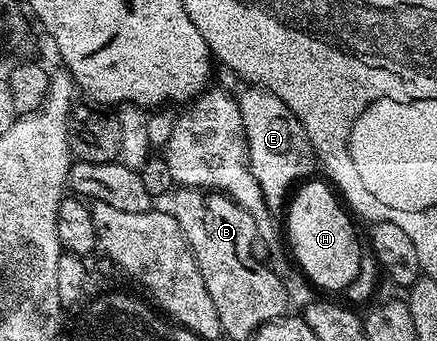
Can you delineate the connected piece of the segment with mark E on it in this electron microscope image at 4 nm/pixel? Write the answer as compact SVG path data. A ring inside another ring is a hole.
M247 87L244 90L243 94L238 94L237 100L241 107L241 119L245 123L251 170L261 183L268 209L282 210L293 186L312 176L311 168L317 165L315 150L297 115L293 115L291 108L277 99L277 95L258 87Z

